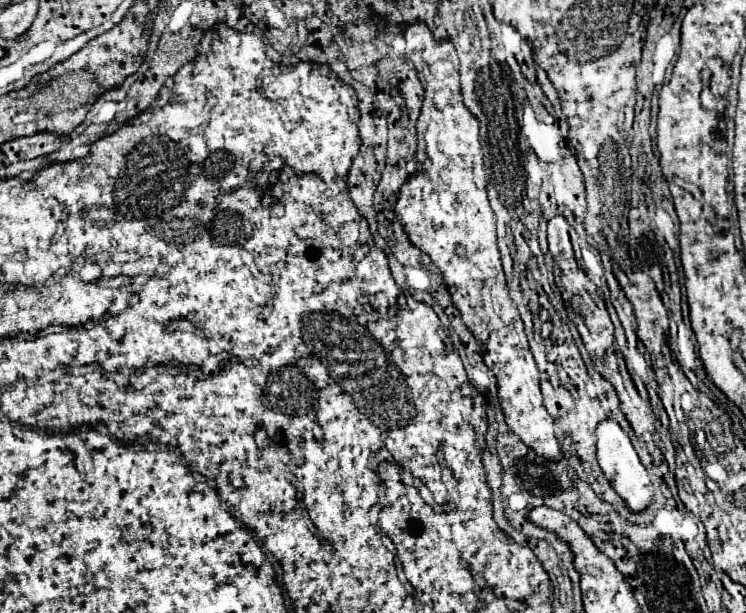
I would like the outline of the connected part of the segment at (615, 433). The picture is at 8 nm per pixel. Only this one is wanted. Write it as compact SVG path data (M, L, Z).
M602 421L596 429L596 437L598 437L598 463L606 479L610 481L614 491L622 497L628 511L642 513L654 499L654 485L650 483L646 467L640 463L638 453L634 451L630 437L622 431L622 427L616 421Z

